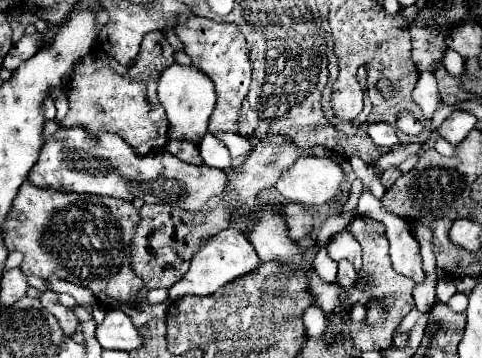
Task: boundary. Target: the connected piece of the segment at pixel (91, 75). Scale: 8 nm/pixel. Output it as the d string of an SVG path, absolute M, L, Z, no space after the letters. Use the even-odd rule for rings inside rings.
M153 31L145 35L141 47L141 63L135 63L131 69L119 65L109 53L97 49L87 55L73 71L73 79L69 79L65 87L65 95L69 99L69 111L61 121L63 127L85 127L91 135L117 133L125 143L129 143L137 155L147 155L155 147L165 147L169 141L169 127L163 105L155 95L155 85L159 81L161 65L175 63L175 49L169 45L163 31ZM143 61L149 61L143 65Z

